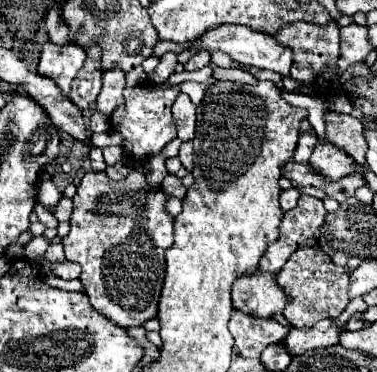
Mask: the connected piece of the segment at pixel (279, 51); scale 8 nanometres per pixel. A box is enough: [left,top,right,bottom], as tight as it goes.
[178,25,292,75]

